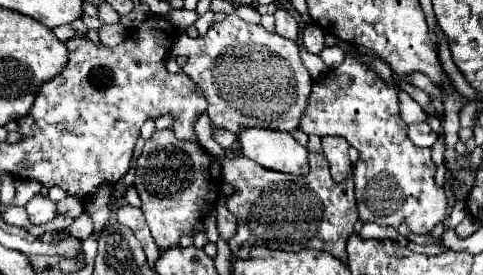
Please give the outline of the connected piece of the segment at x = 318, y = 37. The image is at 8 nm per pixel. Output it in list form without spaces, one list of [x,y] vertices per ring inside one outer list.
[[[310,23],[310,25],[306,25],[306,27],[302,29],[302,41],[304,41],[304,47],[306,47],[310,53],[320,55],[322,49],[324,49],[324,31],[322,31],[318,25]]]

